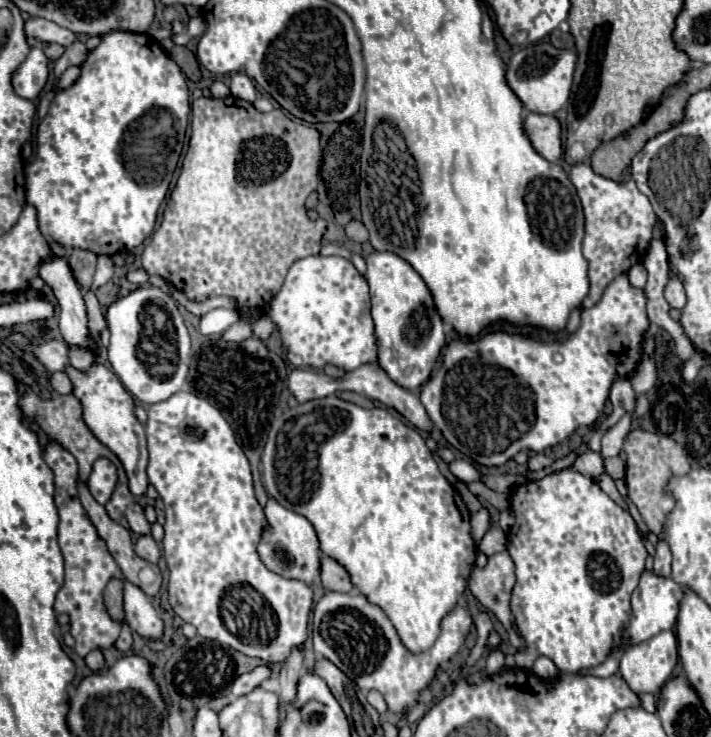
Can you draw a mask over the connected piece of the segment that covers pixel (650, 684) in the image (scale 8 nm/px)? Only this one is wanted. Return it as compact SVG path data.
M665 630L659 632L657 636L637 644L637 646L629 646L623 656L621 656L621 666L619 672L623 676L623 680L627 682L627 686L633 692L651 692L657 694L661 690L661 686L669 680L669 676L673 674L675 666L677 666L677 638L673 630Z

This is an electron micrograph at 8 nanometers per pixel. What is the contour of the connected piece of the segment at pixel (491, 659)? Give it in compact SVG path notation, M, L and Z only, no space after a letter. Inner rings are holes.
M493 650L487 654L487 674L497 674L503 670L503 652Z

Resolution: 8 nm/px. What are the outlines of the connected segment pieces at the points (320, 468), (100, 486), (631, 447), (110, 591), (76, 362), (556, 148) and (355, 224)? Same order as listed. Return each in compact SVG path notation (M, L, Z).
M331 394L331 396L319 398L319 400L313 400L313 402L297 404L295 408L285 410L273 422L273 426L269 430L267 444L265 444L265 452L261 458L261 466L263 466L263 484L265 484L267 494L273 500L277 500L281 506L285 506L287 510L293 510L293 512L305 516L315 526L319 542L321 542L321 550L327 556L341 562L349 570L355 588L359 588L369 598L369 602L373 602L385 610L385 614L389 616L389 620L397 628L397 634L401 636L407 650L409 652L423 652L429 646L433 646L433 642L437 640L437 634L439 634L441 618L459 602L459 598L467 586L467 578L471 574L471 568L475 568L475 544L471 538L469 510L467 510L465 502L461 500L459 492L439 472L439 466L433 460L433 454L427 448L421 434L417 430L405 426L395 416L391 416L385 408L367 410L367 408L345 402L345 400L337 398L335 394Z
M105 458L97 460L93 464L93 472L91 472L89 482L87 482L91 496L99 504L105 504L109 500L115 484L117 484L117 470L115 470L115 466L109 460L105 460Z
M631 430L629 436L625 438L623 452L627 454L627 474L625 474L627 494L635 502L635 506L639 508L649 530L653 534L661 536L665 514L673 508L673 498L669 498L663 492L663 486L671 476L681 476L681 474L687 474L691 470L689 454L673 438L669 438L665 434L645 432L645 430Z
M111 580L105 588L105 608L109 612L109 616L115 622L123 622L125 620L125 612L123 612L123 582L119 580Z
M71 346L71 350L69 350L69 362L71 362L71 366L77 368L79 372L87 372L87 370L95 364L95 358L91 356L89 350L81 350L81 348Z
M527 112L525 114L525 132L533 148L547 158L549 162L559 162L563 158L561 146L561 122L555 116Z
M351 220L351 222L345 226L345 232L347 232L347 236L349 236L353 242L359 242L359 244L369 238L363 222L359 222L359 220Z

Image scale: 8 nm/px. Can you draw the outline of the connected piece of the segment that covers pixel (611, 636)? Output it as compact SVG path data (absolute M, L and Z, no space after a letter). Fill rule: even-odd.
M561 470L541 480L521 484L511 492L515 516L507 550L515 564L515 586L511 590L511 612L515 624L535 656L547 656L565 674L599 666L609 650L621 640L629 620L629 598L645 570L647 548L631 514L615 504L597 480L579 472Z

